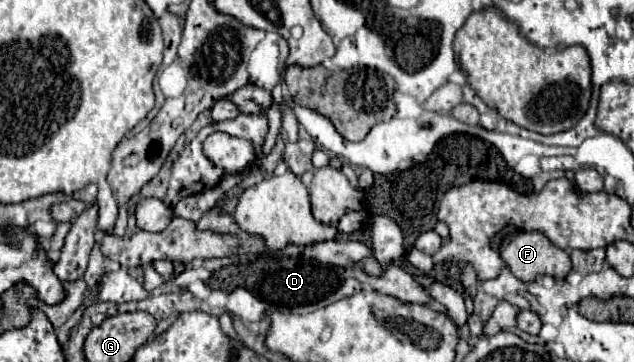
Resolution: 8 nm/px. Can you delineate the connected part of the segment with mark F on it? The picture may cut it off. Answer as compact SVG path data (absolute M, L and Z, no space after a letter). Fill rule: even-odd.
M514 233L500 245L500 257L520 281L534 281L536 275L564 279L572 265L564 249L554 247L542 233Z

